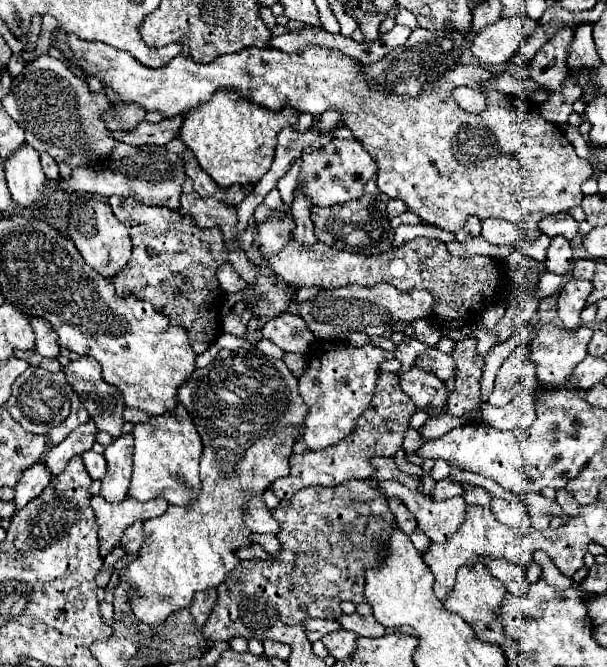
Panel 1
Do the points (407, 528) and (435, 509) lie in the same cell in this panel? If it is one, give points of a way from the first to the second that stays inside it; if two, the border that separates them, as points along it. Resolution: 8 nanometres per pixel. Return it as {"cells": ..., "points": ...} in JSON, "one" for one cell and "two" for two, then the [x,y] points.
{"cells":"two","points":[[389,499],[393,497],[399,498],[405,504],[405,507],[408,507],[408,510],[416,517],[418,528]]}

